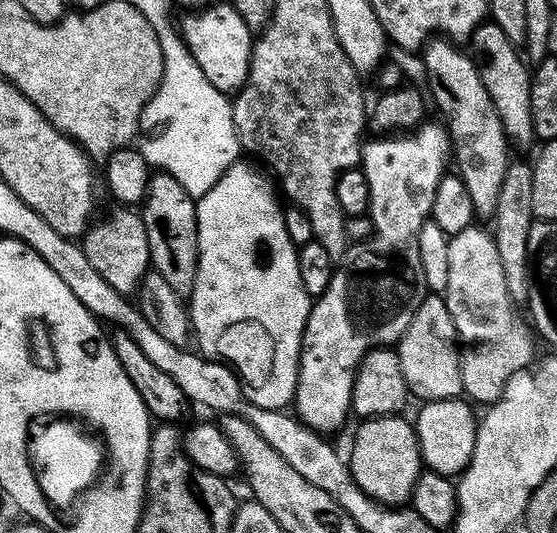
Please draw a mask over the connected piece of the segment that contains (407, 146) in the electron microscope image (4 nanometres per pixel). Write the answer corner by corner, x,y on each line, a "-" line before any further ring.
428,122
419,124
413,139
400,133
363,144
362,170
369,189
366,215
372,220
375,238
380,238
380,247
384,251
397,247
400,251
415,252
418,233
422,225
429,222
432,213
436,184
446,174
444,162
450,159
448,128
439,122

